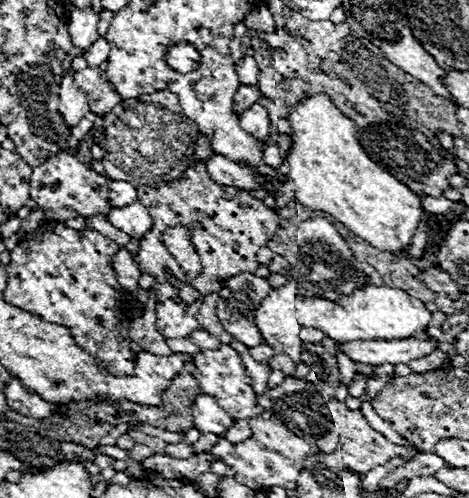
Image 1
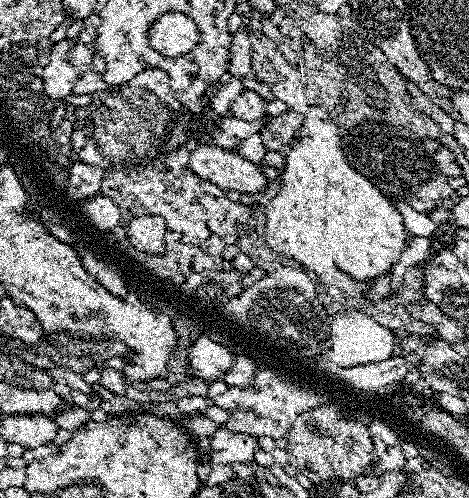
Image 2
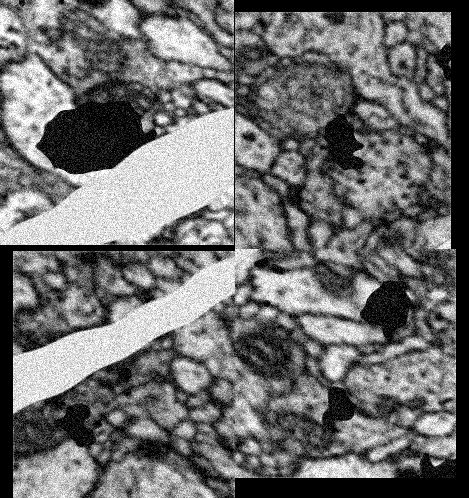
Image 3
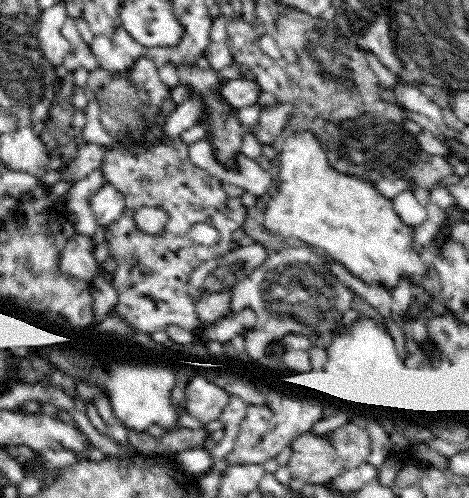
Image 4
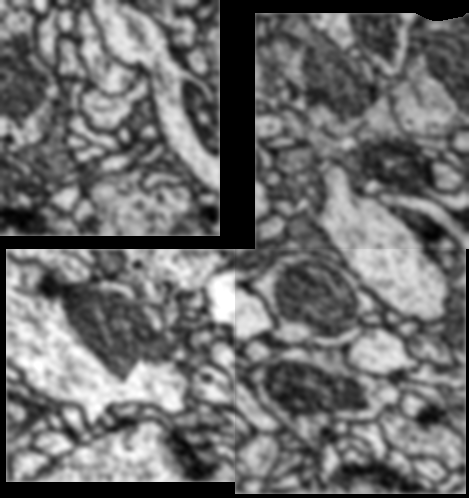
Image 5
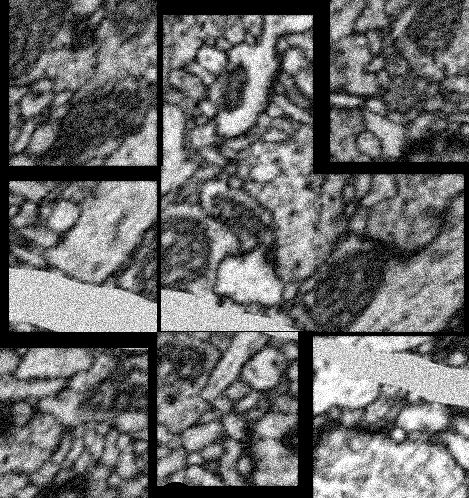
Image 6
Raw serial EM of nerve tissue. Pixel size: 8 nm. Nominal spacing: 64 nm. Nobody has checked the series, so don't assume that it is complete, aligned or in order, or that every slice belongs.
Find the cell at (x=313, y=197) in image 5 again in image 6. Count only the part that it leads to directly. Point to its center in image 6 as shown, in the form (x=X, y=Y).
(x=202, y=136)

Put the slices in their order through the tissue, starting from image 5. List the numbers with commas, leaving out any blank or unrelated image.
5, 6, 4, 2, 1, 3

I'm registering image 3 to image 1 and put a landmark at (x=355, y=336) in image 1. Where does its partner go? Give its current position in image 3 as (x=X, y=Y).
(x=323, y=314)

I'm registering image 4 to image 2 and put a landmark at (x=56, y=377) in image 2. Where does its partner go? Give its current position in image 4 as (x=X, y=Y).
(x=54, y=401)

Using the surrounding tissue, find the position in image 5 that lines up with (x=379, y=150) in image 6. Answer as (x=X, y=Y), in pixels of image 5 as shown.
(x=78, y=215)

